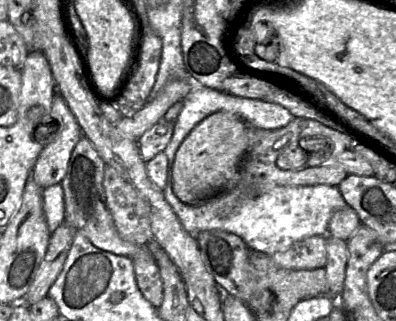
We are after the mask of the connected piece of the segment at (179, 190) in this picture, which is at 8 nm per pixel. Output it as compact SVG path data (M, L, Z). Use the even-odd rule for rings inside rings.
M226 111L210 114L199 122L178 148L172 168L172 188L185 204L203 205L220 188L228 189L237 180L237 173L248 147L246 123Z

